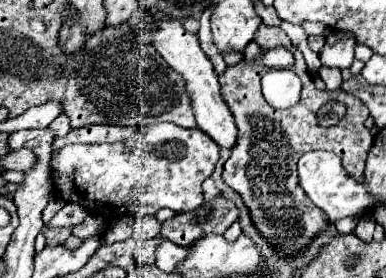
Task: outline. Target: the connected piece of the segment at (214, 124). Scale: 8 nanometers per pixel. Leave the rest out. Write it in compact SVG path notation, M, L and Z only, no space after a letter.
M171 19L171 21L159 23L157 33L153 35L153 45L161 53L161 57L167 61L167 65L183 77L185 89L189 93L189 103L191 103L193 113L195 113L197 127L201 131L205 131L219 147L233 147L235 137L237 137L235 119L233 119L225 99L221 97L221 87L219 87L219 81L217 81L217 73L213 71L213 65L211 65L209 57L199 47L197 35L185 31L179 21Z

